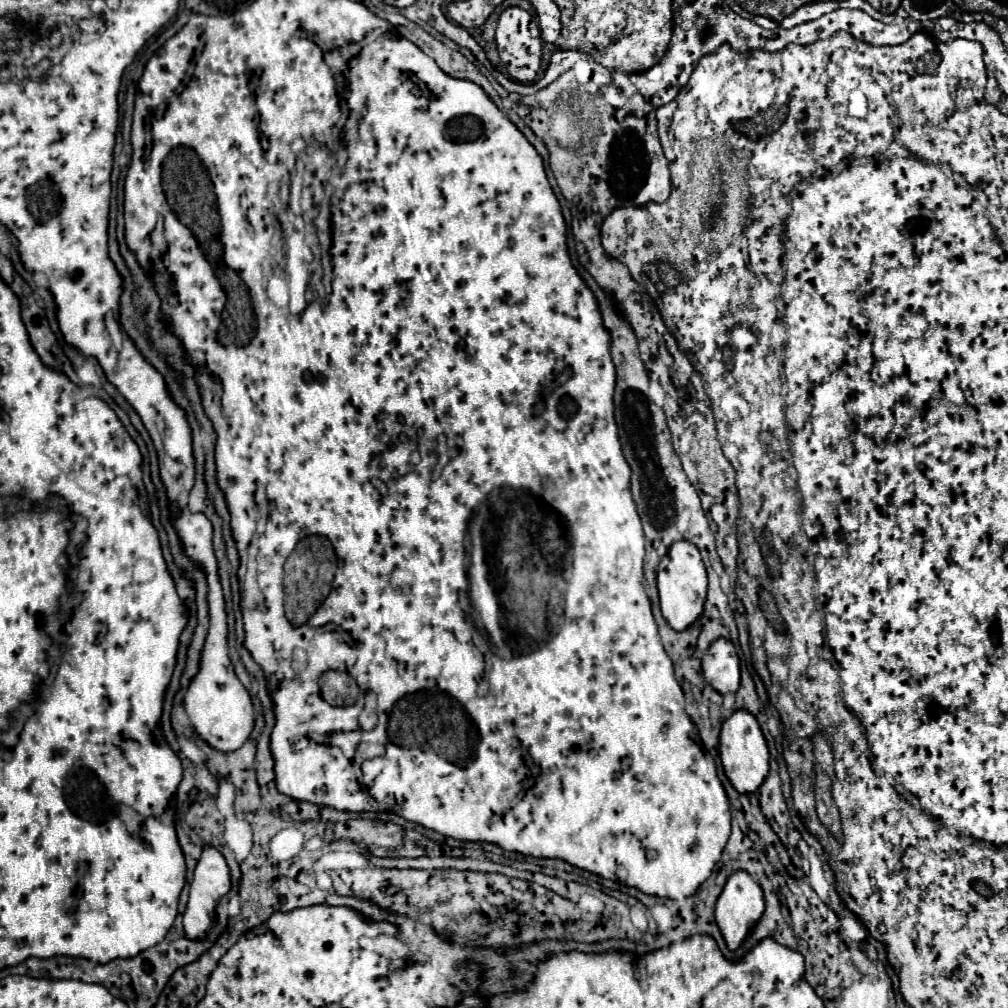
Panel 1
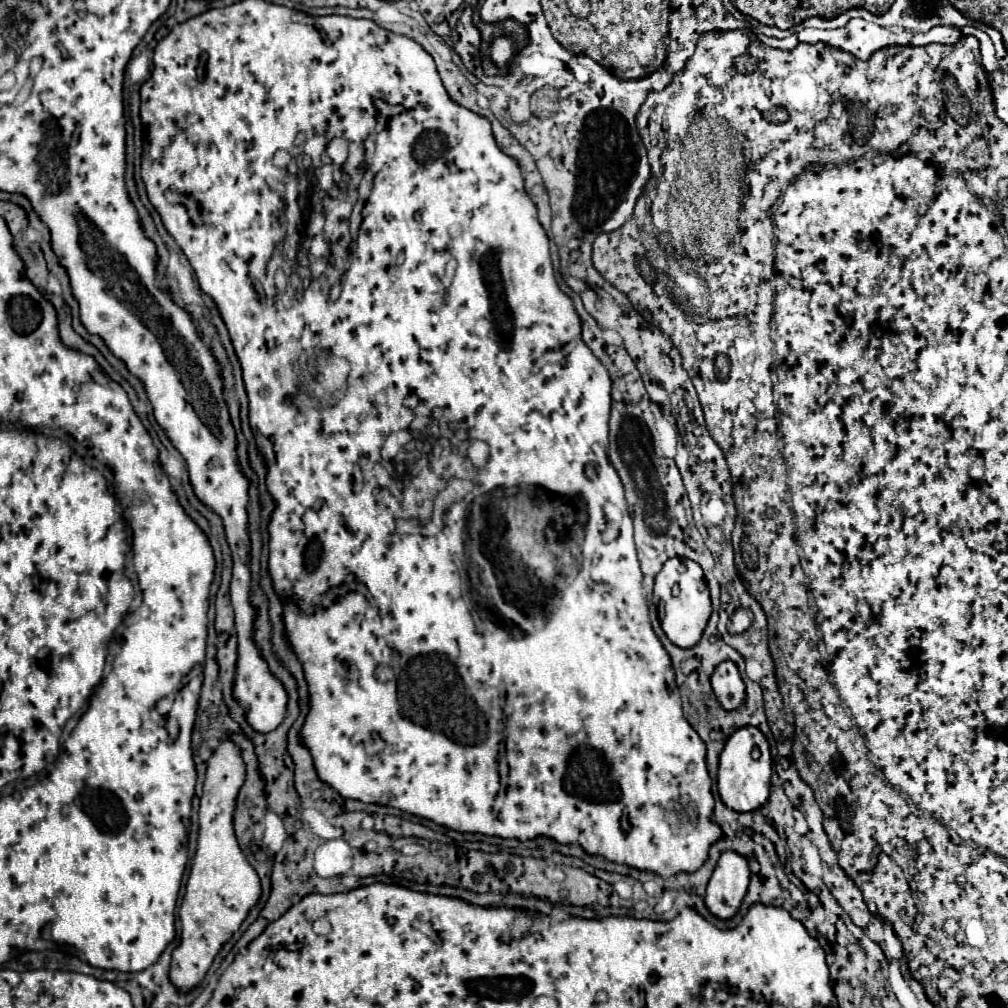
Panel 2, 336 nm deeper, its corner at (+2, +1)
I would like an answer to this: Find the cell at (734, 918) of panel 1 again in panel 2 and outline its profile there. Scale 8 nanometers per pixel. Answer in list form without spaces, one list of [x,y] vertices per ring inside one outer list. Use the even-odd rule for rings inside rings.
[[[734,852],[722,854],[708,882],[708,890],[704,898],[706,908],[714,916],[722,920],[730,920],[738,912],[748,892],[748,884],[750,884],[750,868],[746,858]]]

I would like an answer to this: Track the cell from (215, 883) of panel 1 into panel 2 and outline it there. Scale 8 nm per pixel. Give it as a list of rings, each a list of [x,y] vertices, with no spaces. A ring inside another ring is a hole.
[[[220,740],[220,746],[214,750],[210,762],[208,762],[208,772],[204,780],[204,794],[200,798],[200,832],[198,832],[198,846],[196,854],[192,860],[186,892],[178,910],[180,922],[182,922],[182,936],[180,944],[172,952],[172,968],[170,968],[170,980],[178,990],[190,990],[194,988],[204,974],[208,972],[214,956],[220,952],[222,944],[230,940],[230,936],[240,928],[244,922],[248,910],[258,902],[260,898],[260,878],[256,870],[246,862],[236,838],[234,838],[234,828],[232,828],[232,816],[234,816],[234,798],[238,796],[238,786],[242,786],[244,770],[242,770],[242,758],[238,758],[238,746],[232,742]]]

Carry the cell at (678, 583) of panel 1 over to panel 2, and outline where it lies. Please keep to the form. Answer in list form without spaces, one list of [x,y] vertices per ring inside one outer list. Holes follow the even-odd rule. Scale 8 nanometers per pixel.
[[[670,558],[656,576],[654,604],[658,604],[658,608],[660,608],[660,618],[662,618],[660,622],[662,622],[662,630],[666,632],[668,640],[682,648],[694,646],[698,642],[698,638],[702,636],[702,630],[712,612],[710,592],[708,592],[702,568],[694,560],[688,560],[688,558]],[[674,584],[680,586],[678,596],[672,594]]]

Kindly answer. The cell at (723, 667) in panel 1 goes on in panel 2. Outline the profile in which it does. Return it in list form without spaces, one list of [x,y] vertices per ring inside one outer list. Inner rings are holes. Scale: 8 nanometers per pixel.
[[[726,660],[712,672],[712,688],[724,710],[736,710],[744,702],[744,682],[734,662]]]

